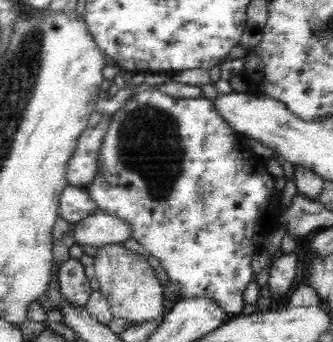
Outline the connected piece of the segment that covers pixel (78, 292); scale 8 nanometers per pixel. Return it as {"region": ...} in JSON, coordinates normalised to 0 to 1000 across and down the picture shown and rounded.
{"region":[[[210,751],[177,781],[171,804],[183,868],[234,898],[255,898],[279,854],[252,801],[252,781],[234,754]]]}

